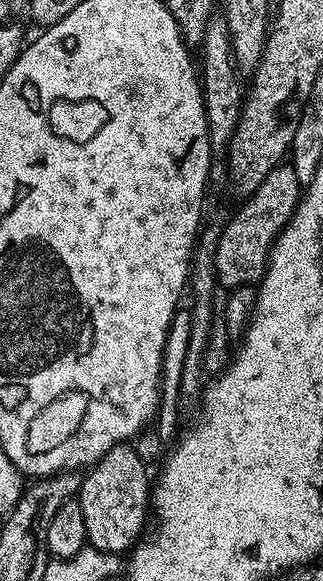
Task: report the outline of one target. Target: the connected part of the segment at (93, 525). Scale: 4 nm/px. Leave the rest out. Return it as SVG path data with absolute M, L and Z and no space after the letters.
M129 442L111 446L111 450L84 473L81 482L79 499L83 506L83 522L87 522L87 541L101 552L128 553L144 533L141 531L145 528L145 512L147 516L151 508L151 472L149 476L145 460L140 456L142 453L133 446Z

